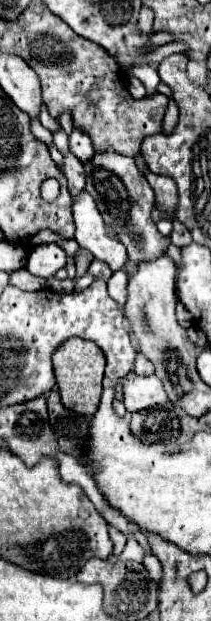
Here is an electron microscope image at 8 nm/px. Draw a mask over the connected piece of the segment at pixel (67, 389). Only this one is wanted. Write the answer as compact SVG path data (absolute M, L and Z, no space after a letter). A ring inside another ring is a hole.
M69 339L69 343L61 345L59 351L53 355L53 367L63 405L79 415L93 415L99 409L101 379L105 367L105 357L101 355L101 349L93 341Z

